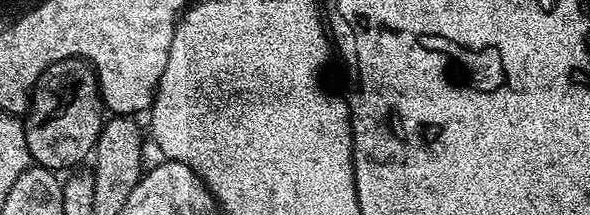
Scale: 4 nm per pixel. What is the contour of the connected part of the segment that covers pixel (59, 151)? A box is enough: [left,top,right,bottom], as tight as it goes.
[24,57,104,170]

